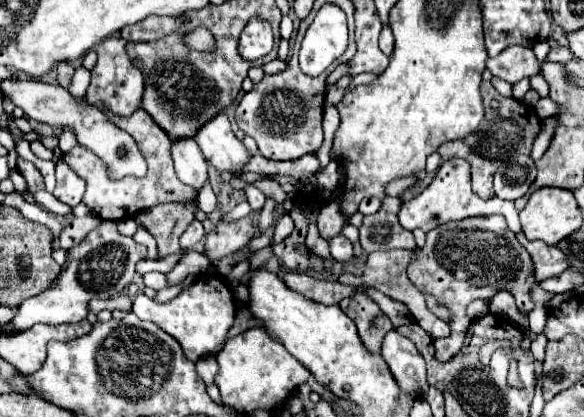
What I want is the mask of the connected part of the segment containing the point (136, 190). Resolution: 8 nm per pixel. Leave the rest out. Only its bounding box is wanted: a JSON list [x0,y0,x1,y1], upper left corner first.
[63,110,197,220]

